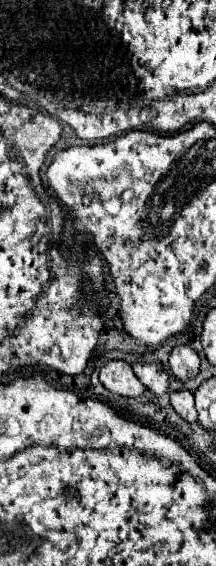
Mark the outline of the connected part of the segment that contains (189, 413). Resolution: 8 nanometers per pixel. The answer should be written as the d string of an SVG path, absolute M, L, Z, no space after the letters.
M177 390L171 392L171 406L177 410L177 414L181 418L185 418L187 422L195 422L197 420L197 410L195 410L195 398L193 392L189 390Z

